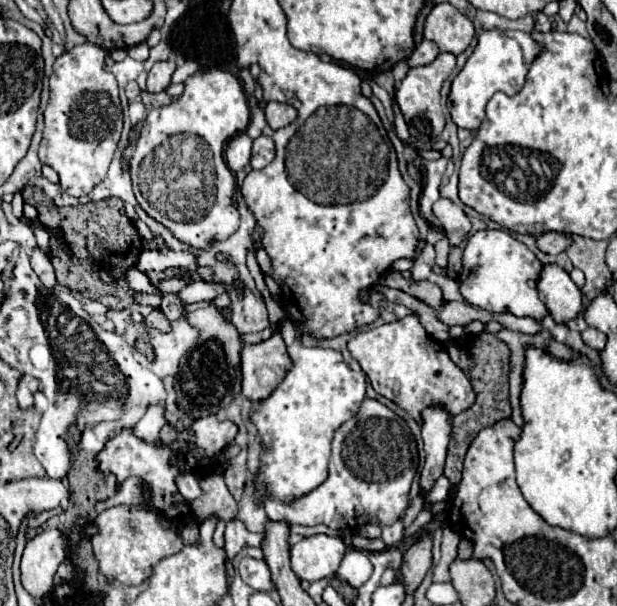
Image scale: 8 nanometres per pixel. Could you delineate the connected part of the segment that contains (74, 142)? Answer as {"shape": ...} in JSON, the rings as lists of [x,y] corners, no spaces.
{"shape":[[[85,42],[63,52],[49,78],[49,104],[45,108],[45,130],[39,146],[39,160],[59,174],[59,184],[69,196],[89,194],[109,170],[121,138],[123,114],[117,94],[117,80],[105,68],[107,50]]]}

